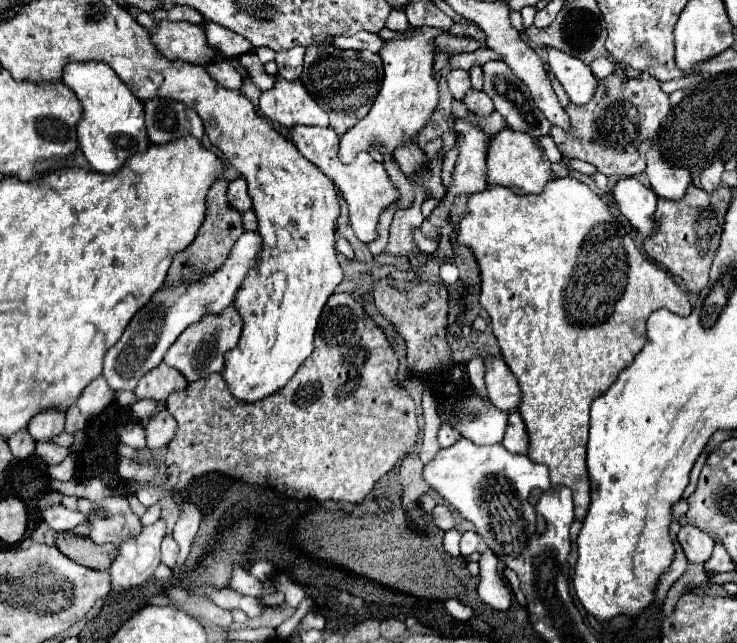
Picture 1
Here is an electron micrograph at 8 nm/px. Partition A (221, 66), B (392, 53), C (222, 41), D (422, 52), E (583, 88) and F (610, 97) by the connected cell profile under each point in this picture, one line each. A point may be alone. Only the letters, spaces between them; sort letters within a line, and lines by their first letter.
A
B D
C
E
F

